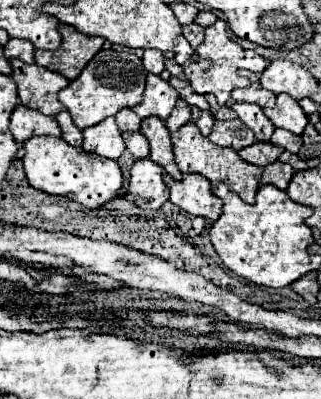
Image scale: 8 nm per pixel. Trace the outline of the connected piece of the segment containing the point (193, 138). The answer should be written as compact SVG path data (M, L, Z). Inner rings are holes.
M188 121L176 133L172 133L172 147L174 147L176 165L182 173L200 173L212 183L212 187L216 183L226 183L230 187L230 191L238 193L244 203L254 203L254 195L258 191L258 179L262 175L262 169L258 165L246 163L232 149L224 149L224 147L210 143L192 121Z

